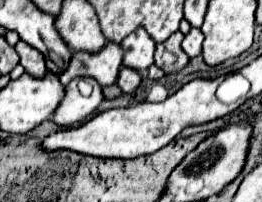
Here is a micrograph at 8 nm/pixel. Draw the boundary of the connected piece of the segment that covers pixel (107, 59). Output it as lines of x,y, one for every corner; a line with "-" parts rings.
107,39
105,47
97,53
87,51
73,53
67,69
61,73
59,79
63,85
67,85
75,77
95,77
103,87
113,85
123,65
123,55
125,55
123,45

